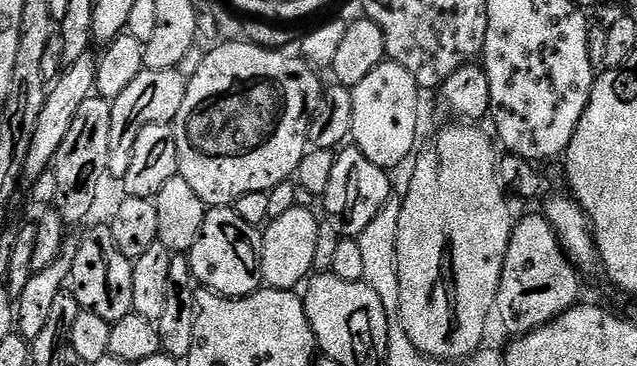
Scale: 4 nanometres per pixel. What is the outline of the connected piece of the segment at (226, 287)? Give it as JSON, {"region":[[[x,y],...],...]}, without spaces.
{"region":[[[229,206],[207,209],[196,244],[188,251],[190,271],[199,287],[219,294],[222,298],[243,298],[255,294],[263,285],[262,234],[259,227],[244,224]]]}

